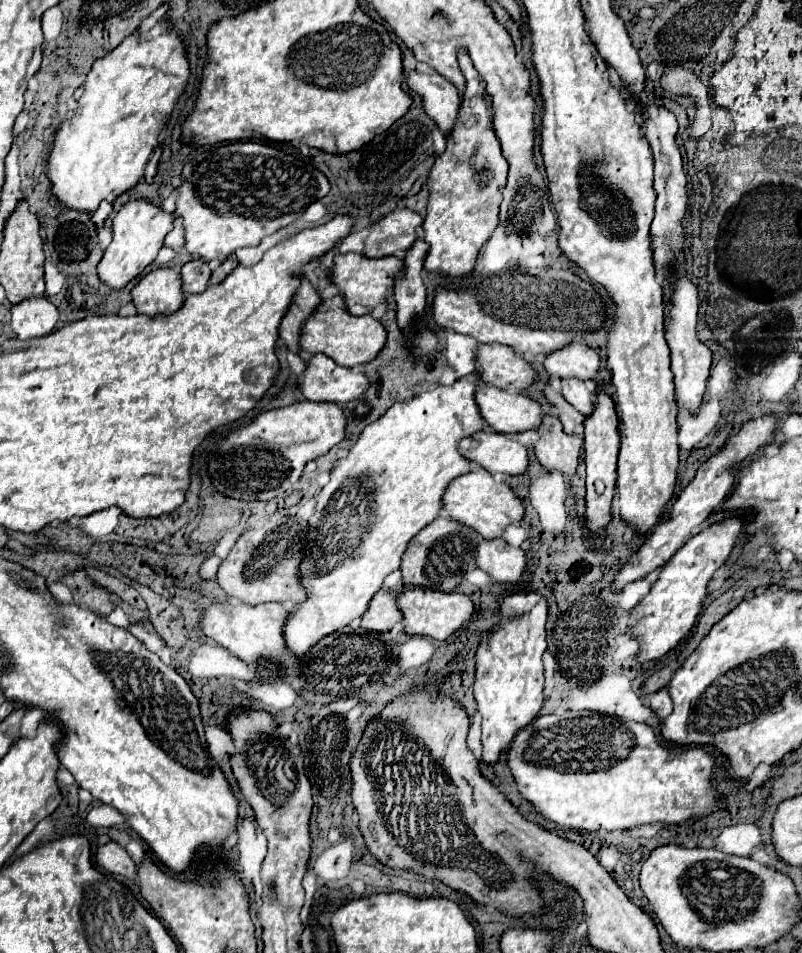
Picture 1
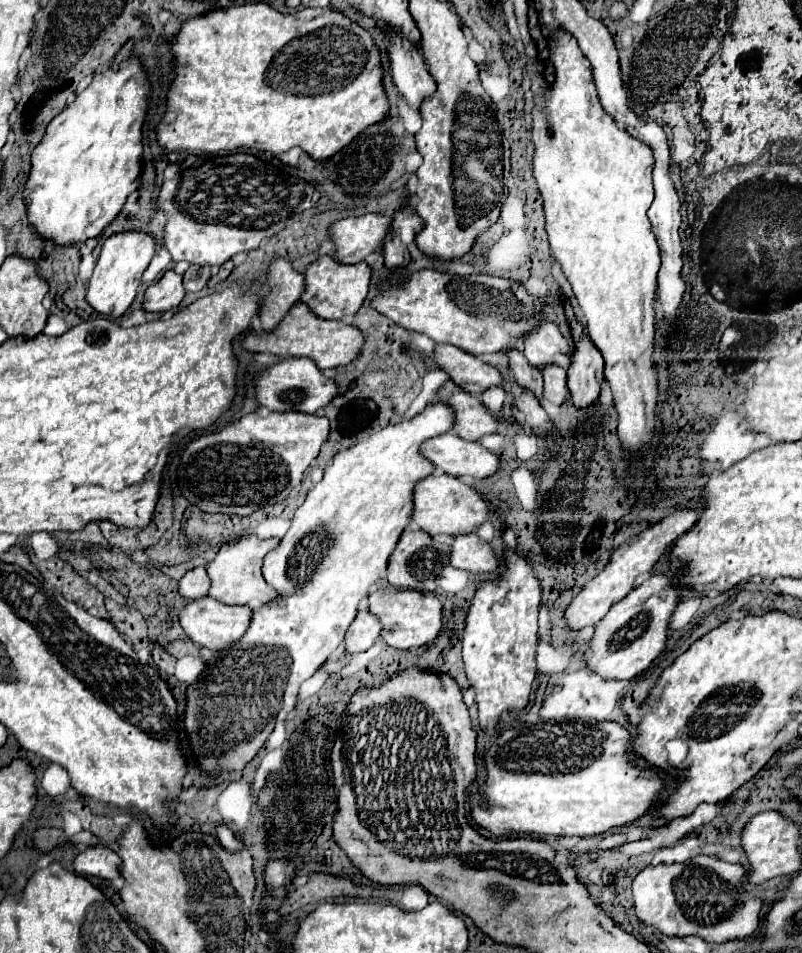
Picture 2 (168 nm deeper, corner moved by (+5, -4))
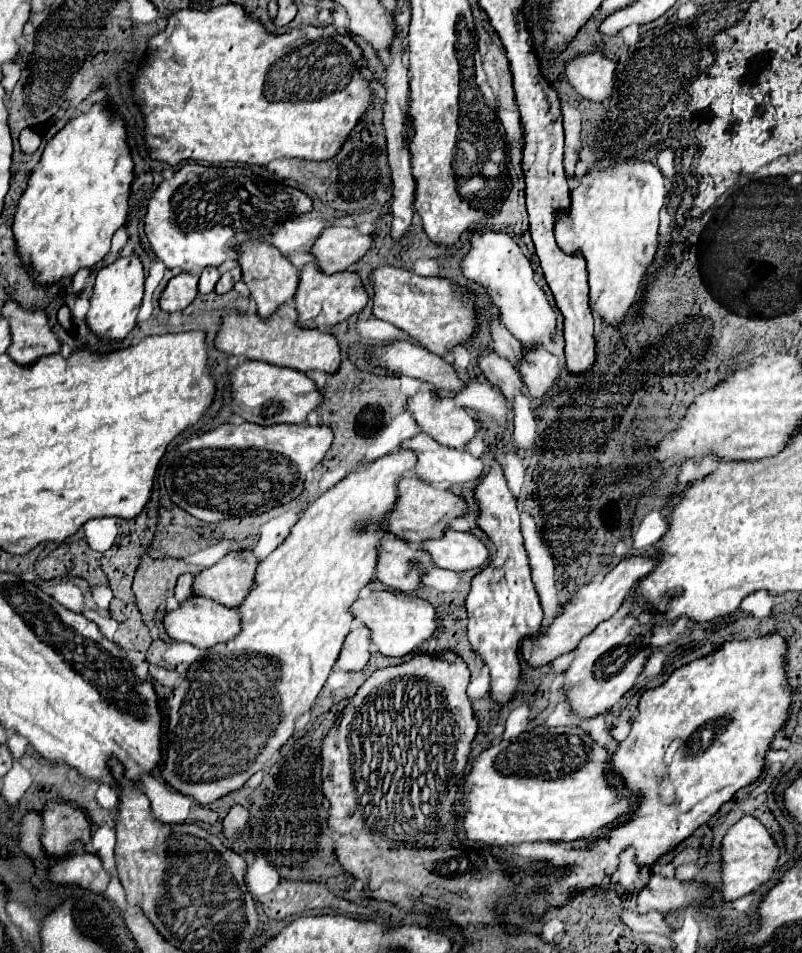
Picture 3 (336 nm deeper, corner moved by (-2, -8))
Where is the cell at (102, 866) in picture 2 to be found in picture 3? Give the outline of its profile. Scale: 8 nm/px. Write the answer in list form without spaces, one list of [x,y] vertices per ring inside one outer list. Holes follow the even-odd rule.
[[[75,854],[49,868],[49,882],[63,886],[79,886],[91,892],[105,892],[109,874],[103,870],[103,862],[93,854]]]

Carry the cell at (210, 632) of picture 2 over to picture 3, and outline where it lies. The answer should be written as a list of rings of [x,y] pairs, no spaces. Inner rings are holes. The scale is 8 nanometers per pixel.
[[[191,596],[185,602],[181,602],[177,610],[167,612],[163,618],[163,626],[165,626],[165,632],[171,640],[189,642],[195,648],[211,648],[219,642],[227,642],[227,640],[235,638],[239,634],[237,630],[241,628],[237,610],[225,608],[223,604],[217,604],[217,602],[203,598],[203,596]]]

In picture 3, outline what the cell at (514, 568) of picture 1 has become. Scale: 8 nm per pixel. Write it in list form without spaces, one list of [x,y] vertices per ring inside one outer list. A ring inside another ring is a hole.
[[[449,528],[439,540],[421,542],[419,548],[433,556],[435,566],[455,572],[481,568],[489,558],[485,544],[477,536],[467,532],[455,532]]]

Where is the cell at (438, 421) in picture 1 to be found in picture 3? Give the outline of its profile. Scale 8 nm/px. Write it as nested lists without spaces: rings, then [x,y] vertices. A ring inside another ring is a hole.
[[[397,450],[397,452],[391,452],[379,460],[373,460],[373,462],[363,462],[359,464],[359,468],[355,472],[351,472],[347,478],[343,478],[339,484],[335,484],[333,488],[329,488],[325,494],[321,494],[305,512],[303,516],[297,520],[297,524],[291,528],[289,536],[283,540],[283,544],[277,546],[275,552],[271,552],[265,560],[259,562],[257,570],[255,570],[255,580],[253,580],[253,586],[247,594],[247,598],[241,602],[239,606],[239,614],[241,614],[241,630],[239,634],[229,640],[229,642],[223,642],[223,644],[217,644],[209,650],[203,650],[199,660],[193,662],[183,678],[183,682],[173,688],[173,692],[169,694],[167,698],[167,730],[165,730],[165,736],[161,738],[161,752],[163,752],[163,760],[161,760],[161,766],[159,766],[159,774],[161,778],[171,786],[175,788],[177,792],[185,794],[185,796],[191,796],[195,802],[199,802],[201,806],[207,806],[215,800],[219,800],[221,796],[227,796],[229,792],[235,792],[239,790],[255,772],[259,772],[265,762],[269,762],[275,752],[291,738],[293,734],[293,726],[295,726],[295,720],[305,714],[311,704],[315,702],[319,690],[323,688],[327,676],[331,674],[333,670],[333,662],[337,660],[339,652],[341,652],[341,646],[343,646],[343,640],[345,636],[349,634],[351,630],[351,624],[353,624],[353,616],[349,614],[349,606],[355,602],[357,598],[357,592],[367,586],[371,582],[371,576],[375,574],[375,562],[377,562],[377,546],[379,546],[379,540],[385,536],[383,532],[383,522],[385,522],[385,514],[393,508],[395,504],[395,498],[397,498],[397,482],[401,478],[401,474],[409,472],[415,468],[415,454],[411,450]]]

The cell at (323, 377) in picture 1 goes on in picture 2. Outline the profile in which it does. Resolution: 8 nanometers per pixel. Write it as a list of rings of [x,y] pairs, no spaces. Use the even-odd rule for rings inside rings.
[[[284,358],[278,364],[266,368],[256,380],[256,398],[260,406],[266,406],[276,412],[298,410],[314,414],[316,410],[330,404],[330,400],[338,394],[338,384],[332,378],[326,378],[314,360],[308,358]]]

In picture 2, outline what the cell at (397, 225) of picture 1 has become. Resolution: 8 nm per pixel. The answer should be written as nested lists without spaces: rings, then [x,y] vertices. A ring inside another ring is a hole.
[[[366,214],[358,218],[338,220],[330,226],[336,244],[336,260],[342,264],[358,264],[368,254],[384,248],[390,234],[390,216]]]

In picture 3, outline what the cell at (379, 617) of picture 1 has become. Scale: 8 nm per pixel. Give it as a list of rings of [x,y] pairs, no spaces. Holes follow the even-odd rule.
[[[355,626],[343,642],[339,658],[335,662],[335,670],[359,672],[361,668],[365,668],[365,664],[369,662],[369,646],[369,630],[365,626]]]

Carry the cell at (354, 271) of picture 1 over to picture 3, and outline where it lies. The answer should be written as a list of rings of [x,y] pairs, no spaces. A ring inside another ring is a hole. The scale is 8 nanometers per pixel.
[[[309,262],[301,268],[299,272],[299,288],[295,292],[295,308],[297,308],[297,326],[301,328],[325,328],[325,326],[335,326],[349,316],[357,314],[363,310],[367,304],[367,292],[361,284],[361,278],[355,272],[337,272],[337,274],[323,274],[319,268]]]

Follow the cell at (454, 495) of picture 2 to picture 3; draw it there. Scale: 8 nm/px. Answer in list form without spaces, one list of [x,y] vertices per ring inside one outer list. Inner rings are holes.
[[[401,478],[397,484],[397,504],[393,506],[393,512],[385,516],[385,532],[395,534],[397,538],[409,542],[409,544],[419,544],[429,538],[439,538],[443,530],[449,526],[453,518],[463,516],[465,512],[465,502],[463,498],[447,492],[433,488],[431,484],[419,480],[419,478]]]

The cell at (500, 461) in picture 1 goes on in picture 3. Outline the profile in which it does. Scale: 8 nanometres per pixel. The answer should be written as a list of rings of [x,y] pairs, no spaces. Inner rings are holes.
[[[417,434],[399,444],[401,450],[413,450],[417,456],[417,466],[413,468],[419,480],[427,484],[439,482],[473,482],[483,474],[483,462],[465,450],[455,450],[439,446],[427,434]]]

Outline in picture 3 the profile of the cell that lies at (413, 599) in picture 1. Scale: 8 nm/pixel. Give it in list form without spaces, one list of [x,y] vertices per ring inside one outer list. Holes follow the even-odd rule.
[[[379,590],[371,592],[367,600],[357,600],[351,606],[351,614],[371,632],[371,642],[383,656],[407,656],[417,650],[435,632],[435,608],[413,594]]]

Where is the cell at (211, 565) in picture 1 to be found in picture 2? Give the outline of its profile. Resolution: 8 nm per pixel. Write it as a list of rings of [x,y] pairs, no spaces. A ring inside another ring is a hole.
[[[198,566],[198,568],[192,568],[188,570],[182,580],[180,580],[180,586],[178,586],[180,594],[190,598],[190,600],[198,600],[198,598],[204,598],[210,590],[210,578],[206,574],[206,568],[204,566]]]

